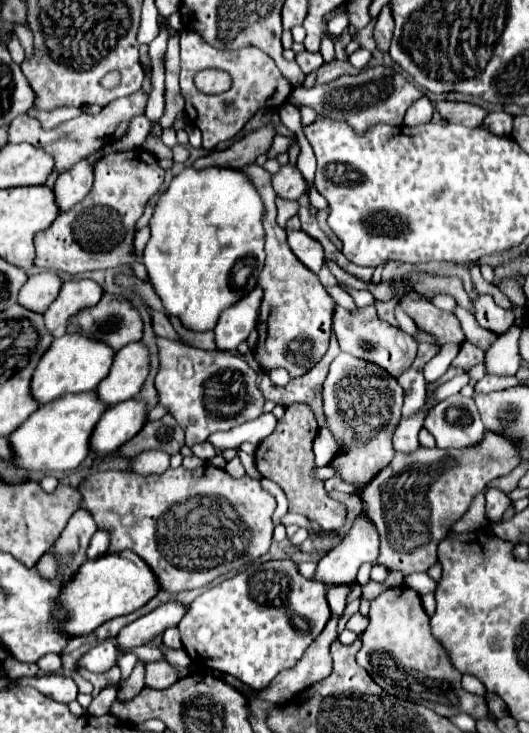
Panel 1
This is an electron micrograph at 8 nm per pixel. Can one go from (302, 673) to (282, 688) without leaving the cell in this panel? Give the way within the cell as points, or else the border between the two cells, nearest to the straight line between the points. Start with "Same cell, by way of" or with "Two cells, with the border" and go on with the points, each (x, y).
Same cell, by way of (291, 679)

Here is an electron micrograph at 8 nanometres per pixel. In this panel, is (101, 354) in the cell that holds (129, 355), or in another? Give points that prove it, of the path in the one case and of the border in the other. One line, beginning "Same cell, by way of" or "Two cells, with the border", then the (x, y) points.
Two cells, with the border (96, 390), (97, 387), (100, 385), (100, 382), (103, 382), (104, 378), (108, 377), (108, 374), (110, 373), (116, 355), (116, 351)

